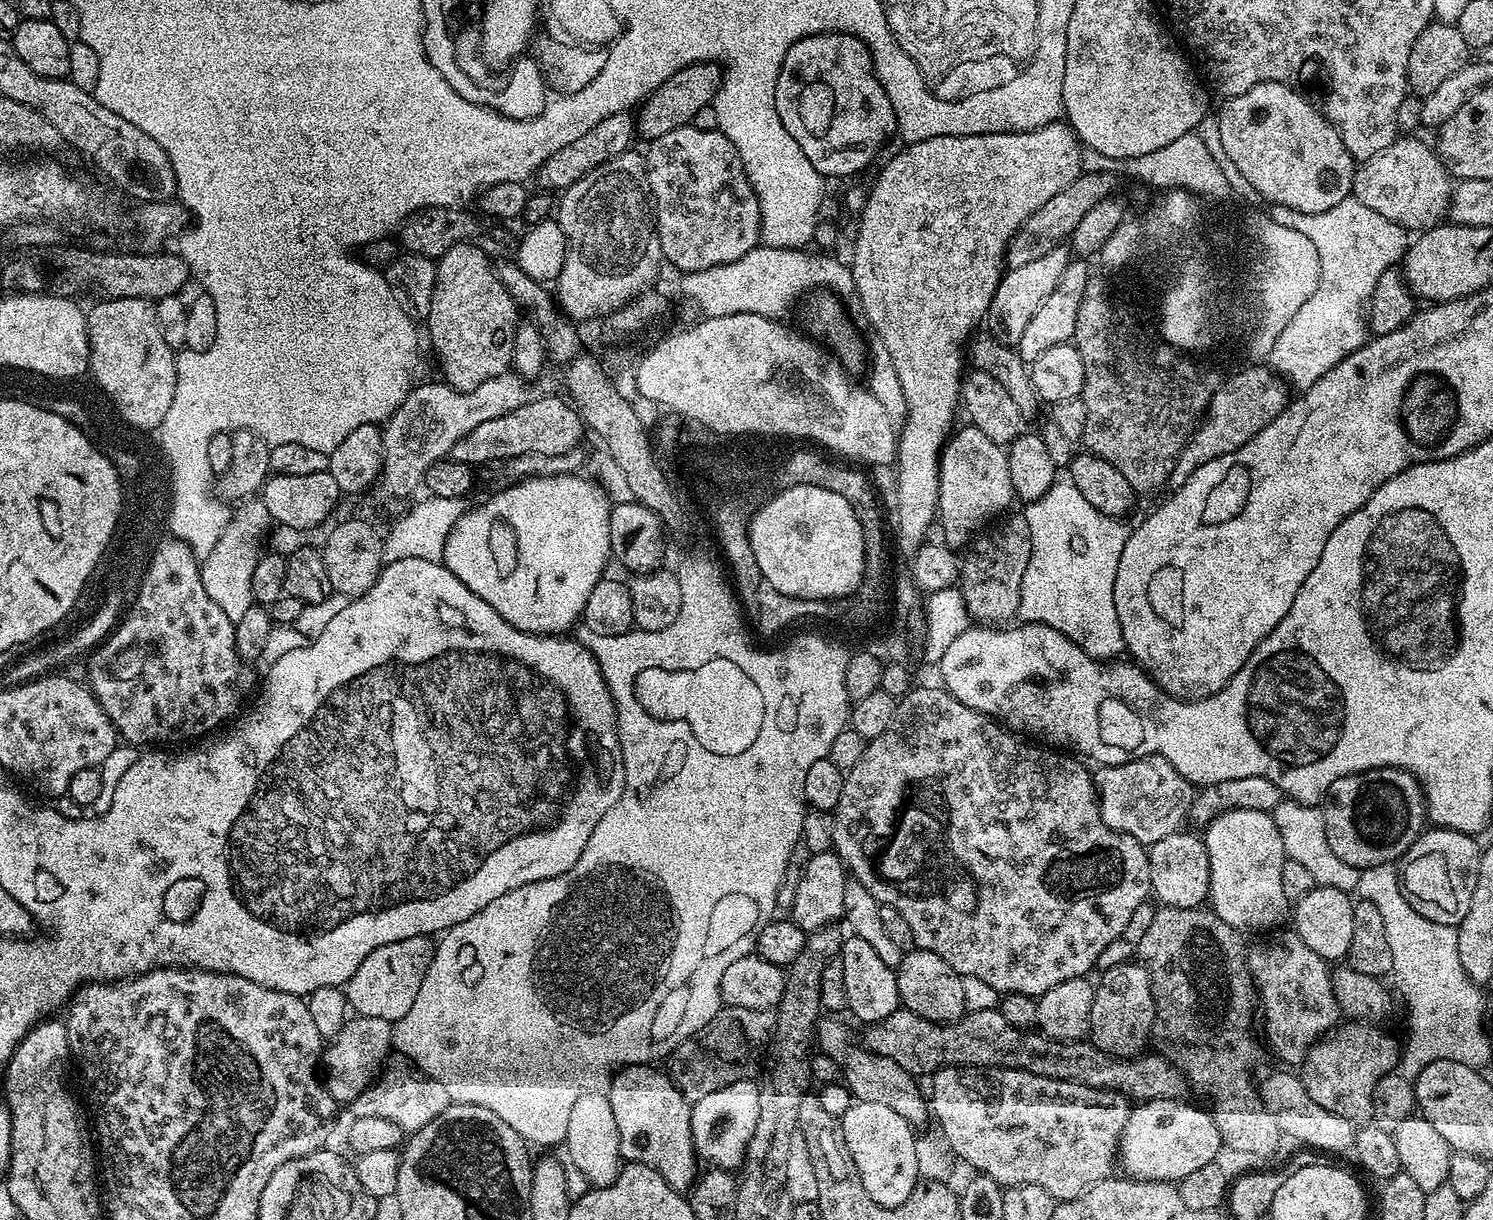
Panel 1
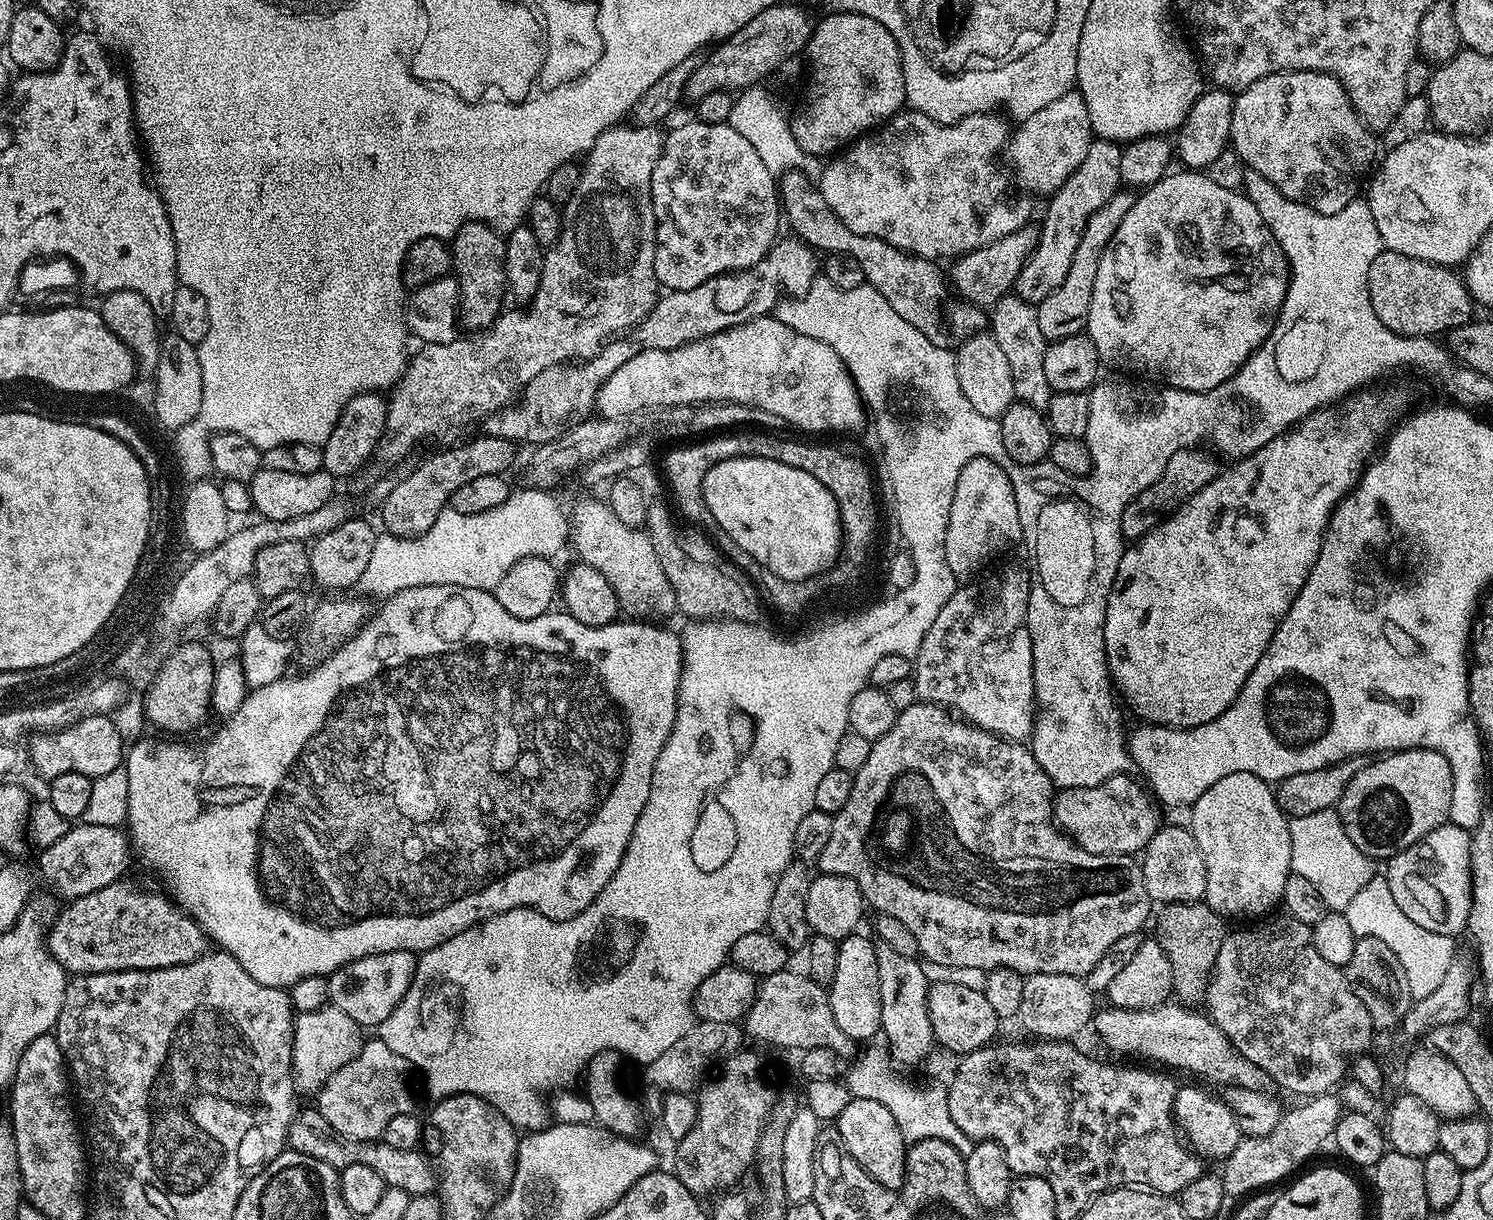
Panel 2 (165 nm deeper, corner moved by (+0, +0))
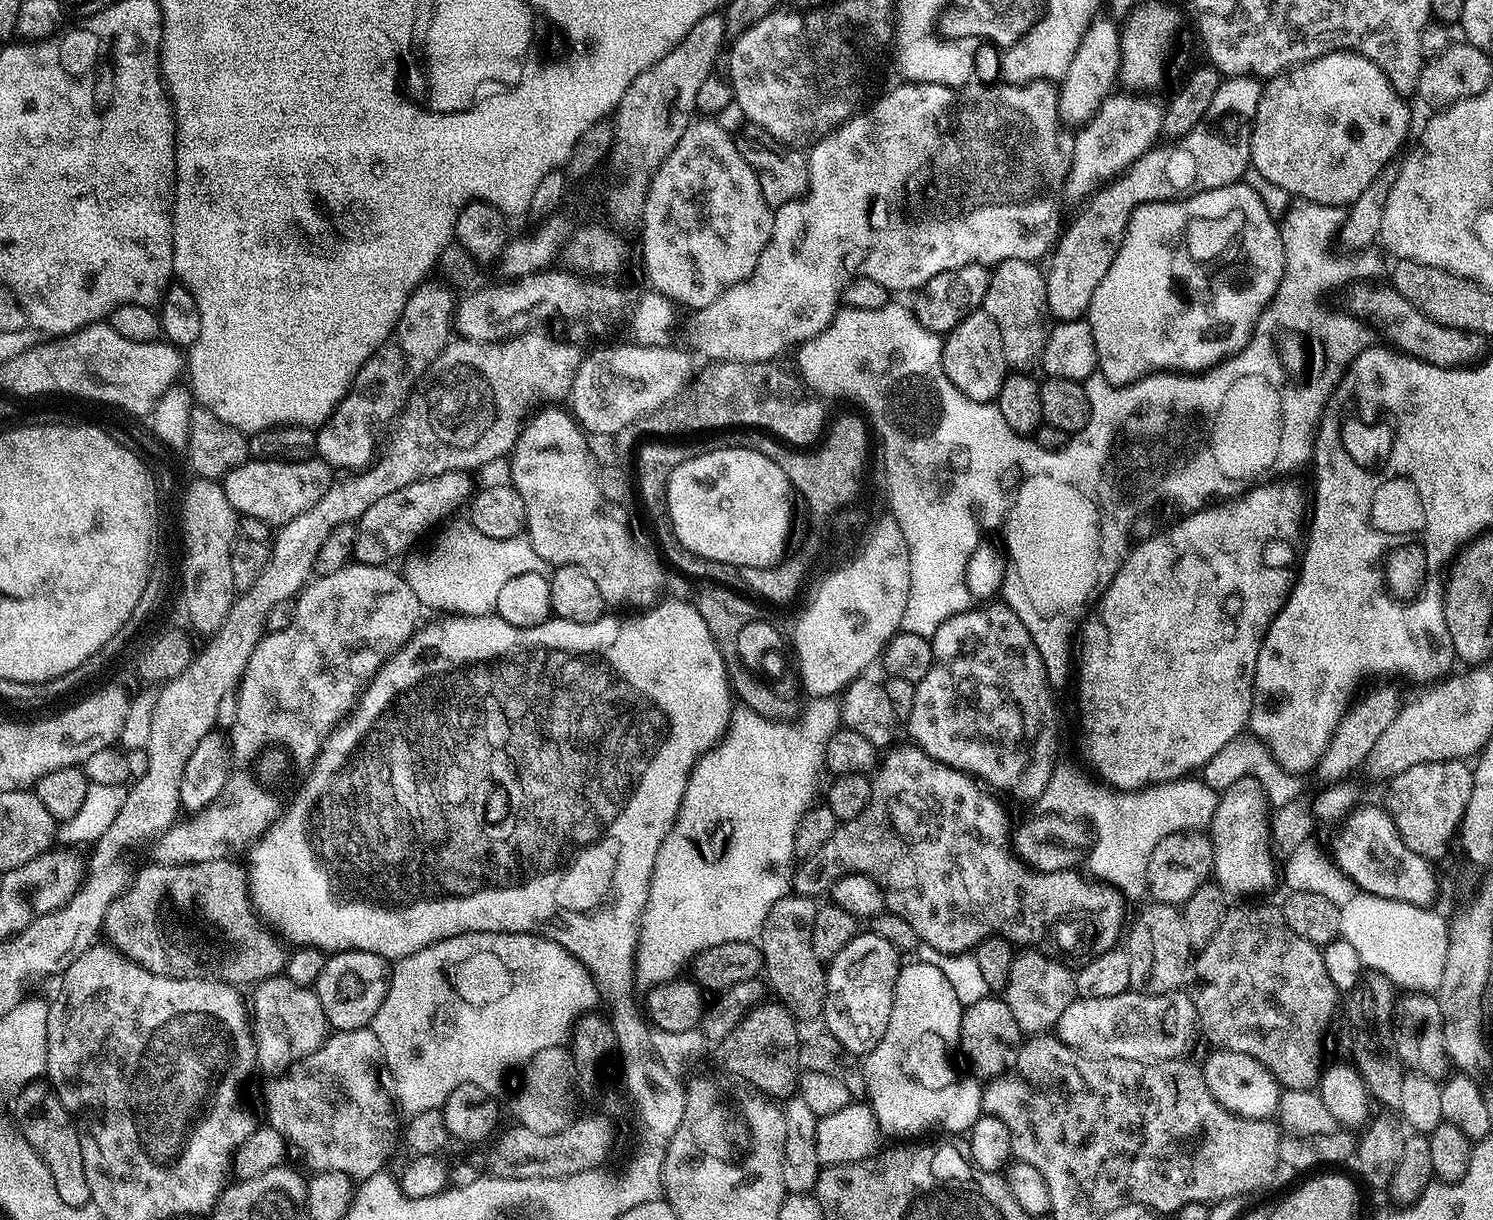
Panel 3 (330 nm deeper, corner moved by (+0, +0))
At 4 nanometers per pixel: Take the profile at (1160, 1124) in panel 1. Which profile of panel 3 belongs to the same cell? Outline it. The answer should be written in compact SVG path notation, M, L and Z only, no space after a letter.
M1212 1050L1212 1053L1202 1060L1202 1071L1210 1094L1227 1112L1251 1120L1267 1120L1277 1115L1282 1091L1280 1084L1272 1077L1270 1070L1266 1070L1262 1062L1250 1058L1250 1054Z

